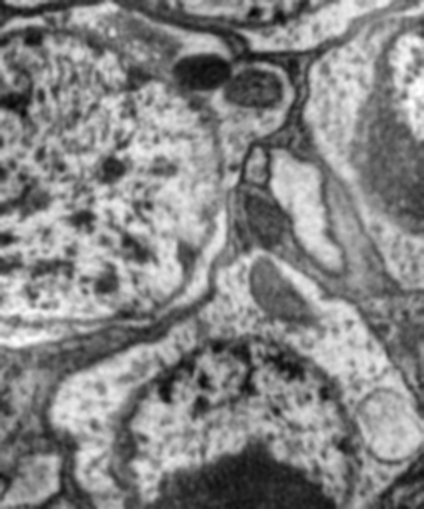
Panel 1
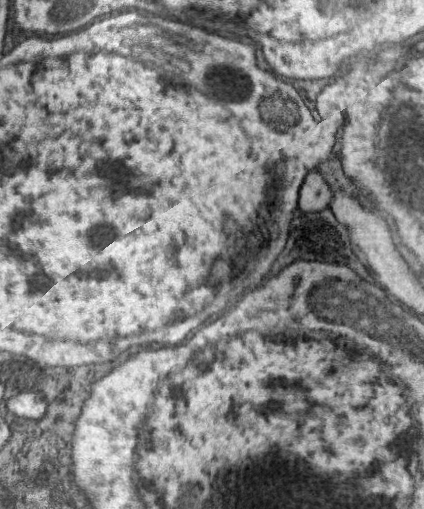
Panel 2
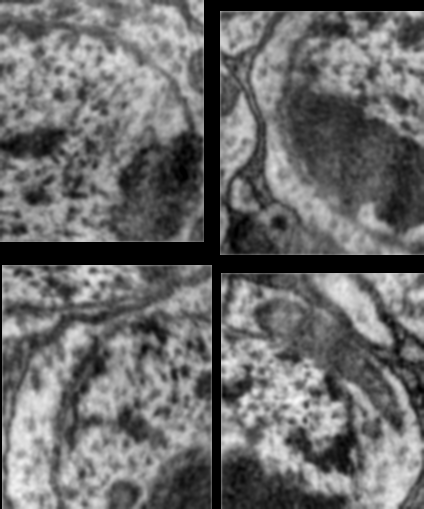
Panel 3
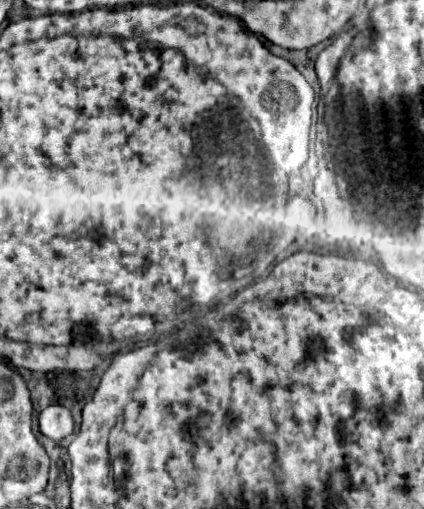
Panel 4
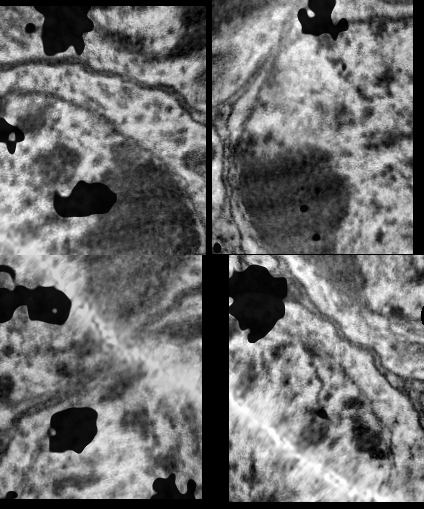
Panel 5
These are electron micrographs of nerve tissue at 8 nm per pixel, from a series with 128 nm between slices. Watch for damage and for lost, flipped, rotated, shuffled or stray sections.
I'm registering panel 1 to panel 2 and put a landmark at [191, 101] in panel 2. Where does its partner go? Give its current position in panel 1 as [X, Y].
[165, 89]

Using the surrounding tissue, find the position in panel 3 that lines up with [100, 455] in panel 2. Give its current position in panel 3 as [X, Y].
[36, 458]

